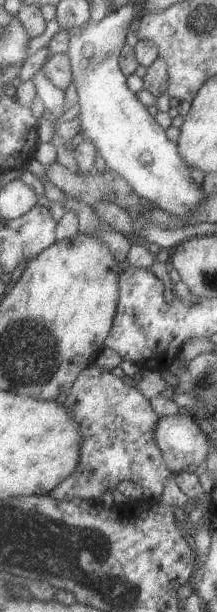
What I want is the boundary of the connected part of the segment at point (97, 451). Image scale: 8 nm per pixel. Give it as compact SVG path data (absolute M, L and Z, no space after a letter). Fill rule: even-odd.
M94 364L78 376L64 404L73 412L83 434L81 463L74 474L51 492L53 497L61 501L98 501L106 490L117 490L121 482L132 481L145 490L146 501L162 500L166 481L174 474L167 468L156 440L156 427L161 417L145 393Z

